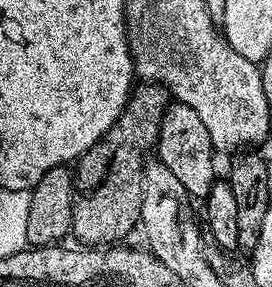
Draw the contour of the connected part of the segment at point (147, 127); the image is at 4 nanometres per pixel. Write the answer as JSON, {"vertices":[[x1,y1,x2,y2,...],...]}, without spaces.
{"vertices":[[140,82,133,87,132,94,128,98,128,104,122,110,122,114,106,130,104,139,90,146,86,154,75,161,76,180,74,179,74,191,76,197,72,203,72,230,71,235,77,236,79,243,84,246,112,246,123,236,132,232,132,227,140,224,140,211,142,210,142,182,144,181,144,166,150,153,156,147,156,140,162,130,162,120,170,103,170,93,161,84,149,84]]}

